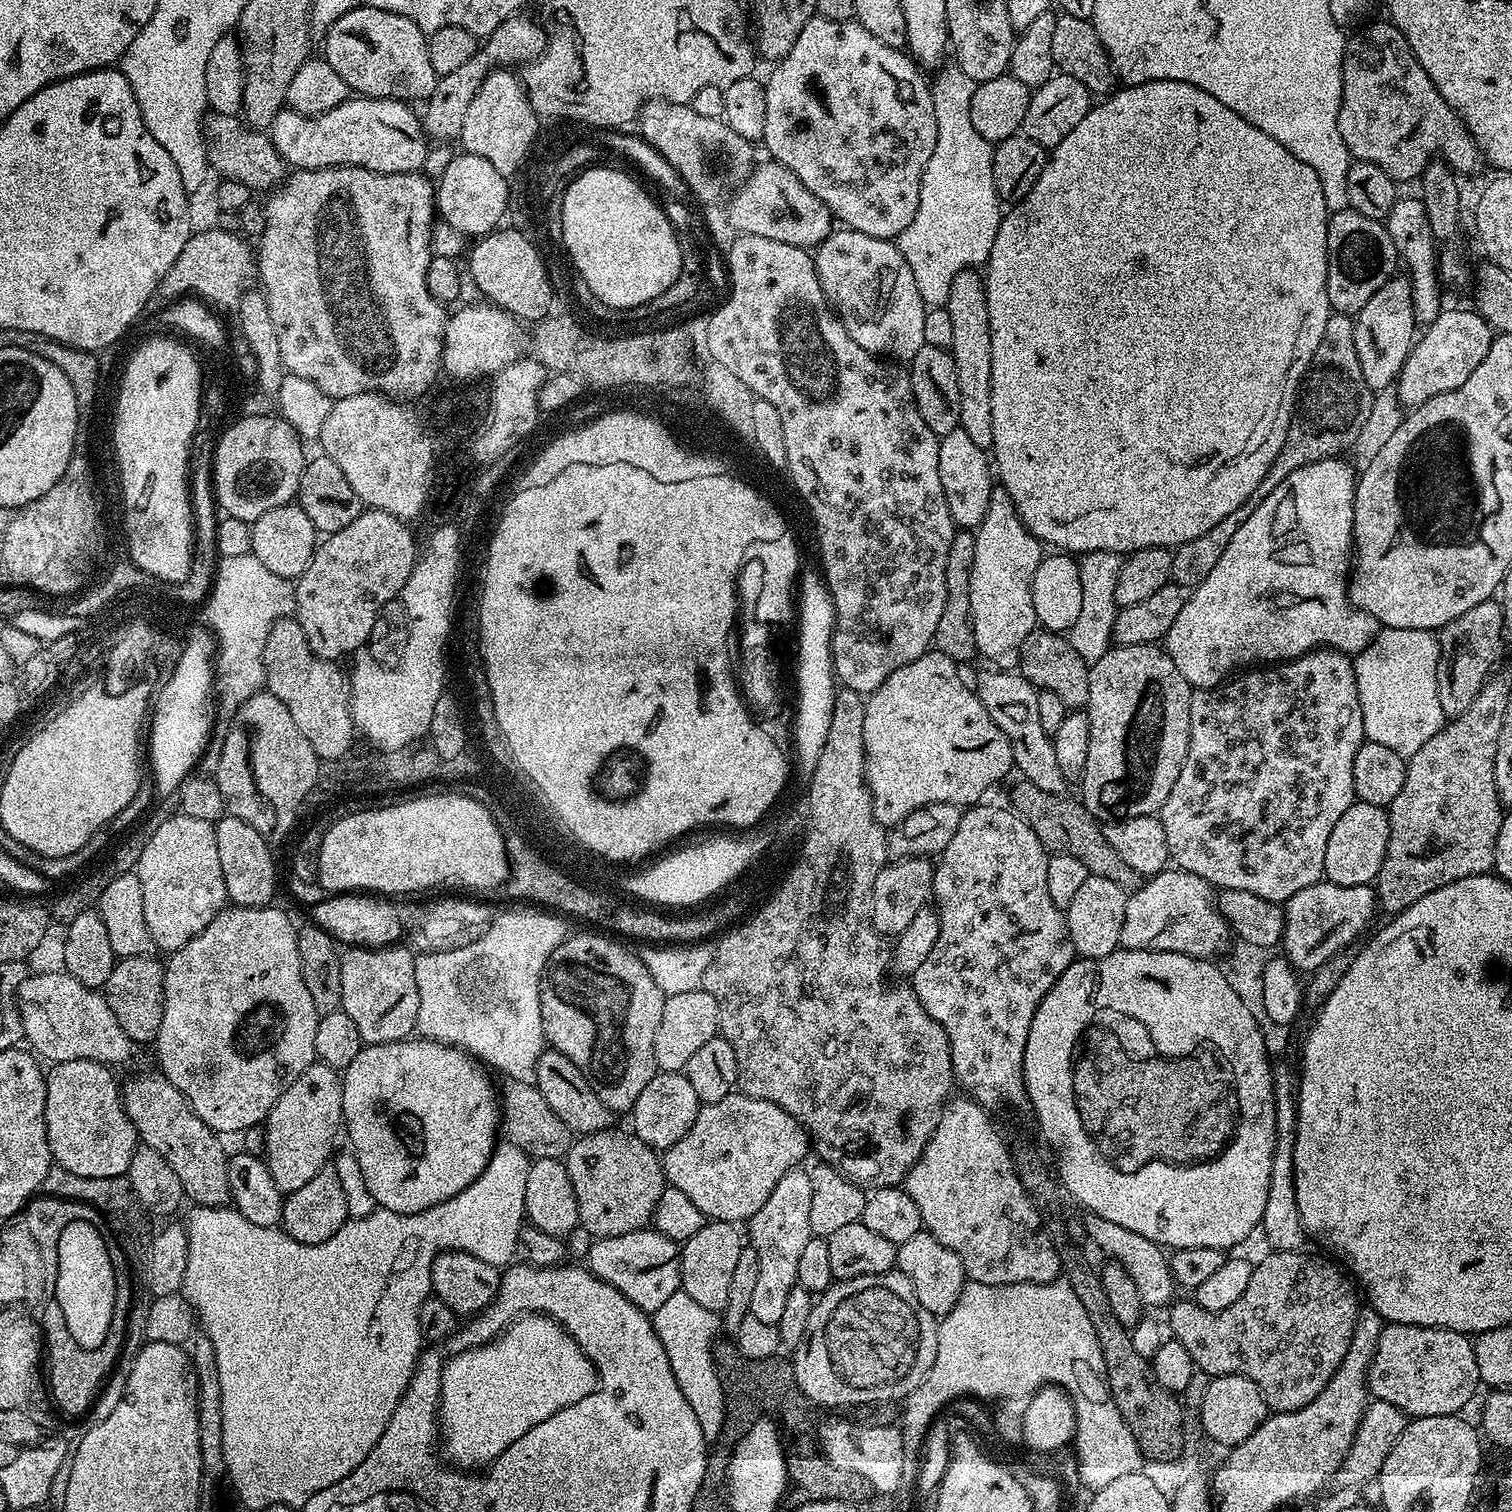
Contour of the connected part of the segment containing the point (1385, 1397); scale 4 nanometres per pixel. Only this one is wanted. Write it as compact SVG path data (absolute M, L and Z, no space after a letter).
M1388 1324L1380 1331L1374 1358L1368 1367L1368 1391L1390 1406L1398 1406L1405 1416L1455 1416L1463 1413L1464 1407L1472 1400L1476 1384L1481 1383L1478 1365L1475 1362L1473 1341L1465 1333L1445 1328L1427 1328L1413 1324Z

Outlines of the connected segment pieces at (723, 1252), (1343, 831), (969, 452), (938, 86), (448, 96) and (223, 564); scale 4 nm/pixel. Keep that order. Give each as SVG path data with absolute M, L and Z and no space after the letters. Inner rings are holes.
M724 1220L705 1222L702 1230L694 1238L683 1241L680 1248L680 1287L690 1294L698 1306L720 1314L730 1298L730 1281L734 1275L734 1266L738 1266L738 1254L742 1247L742 1232L735 1224ZM740 1231L740 1232L739 1232Z
M1354 803L1330 833L1330 842L1326 842L1326 866L1324 875L1331 883L1342 886L1372 884L1386 854L1388 845L1387 811L1373 804Z
M960 427L939 437L938 478L942 478L942 494L946 494L946 506L950 506L950 518L957 529L975 530L982 518L986 518L986 506L990 506L990 494L994 487L994 468L990 456Z
M955 62L945 63L936 74L930 87L938 138L922 174L914 222L898 238L902 258L906 258L928 308L947 305L950 286L961 272L987 265L1002 219L1002 204L994 198L992 186L990 142L970 122L970 98L974 98L977 82L962 74Z
M525 14L510 17L498 30L494 30L483 41L482 47L466 62L466 66L458 66L451 74L439 77L434 86L434 94L423 105L422 119L424 131L436 142L450 142L459 137L462 122L466 118L466 110L470 110L470 102L474 102L474 94L482 86L482 82L489 74L497 71L504 64L530 64L537 60L548 44L548 33L545 32L543 23L531 20Z
M249 554L219 561L216 578L206 601L206 624L218 645L218 659L214 664L214 688L218 693L214 720L217 725L230 725L236 709L265 687L266 638L272 625L277 620L291 617L295 607L296 589L293 581L278 578L278 574L270 574L270 570L266 570L258 558Z

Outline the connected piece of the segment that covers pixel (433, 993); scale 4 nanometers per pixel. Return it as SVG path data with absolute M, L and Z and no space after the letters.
M519 910L515 916L504 916L496 928L490 926L482 938L460 950L449 953L423 953L416 956L414 982L418 982L418 1022L416 1032L429 1040L463 1048L489 1069L501 1072L501 1077L533 1083L536 1063L546 1050L542 1010L540 1009L540 978L548 960L566 939L559 915L544 910Z

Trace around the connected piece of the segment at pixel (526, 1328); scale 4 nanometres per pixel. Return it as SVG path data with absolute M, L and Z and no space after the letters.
M525 1314L520 1319L515 1320L509 1328L505 1328L495 1340L489 1340L486 1344L465 1347L465 1352L460 1352L457 1356L448 1356L444 1369L442 1370L442 1382L440 1383L440 1411L438 1413L438 1440L442 1445L442 1456L449 1465L460 1470L480 1470L498 1459L522 1434L534 1430L538 1422L546 1422L558 1410L566 1410L566 1406L574 1406L574 1402L582 1402L590 1393L595 1392L598 1387L598 1373L596 1365L592 1359L584 1353L578 1346L578 1342L572 1337L563 1324L556 1323L551 1316L539 1314Z

